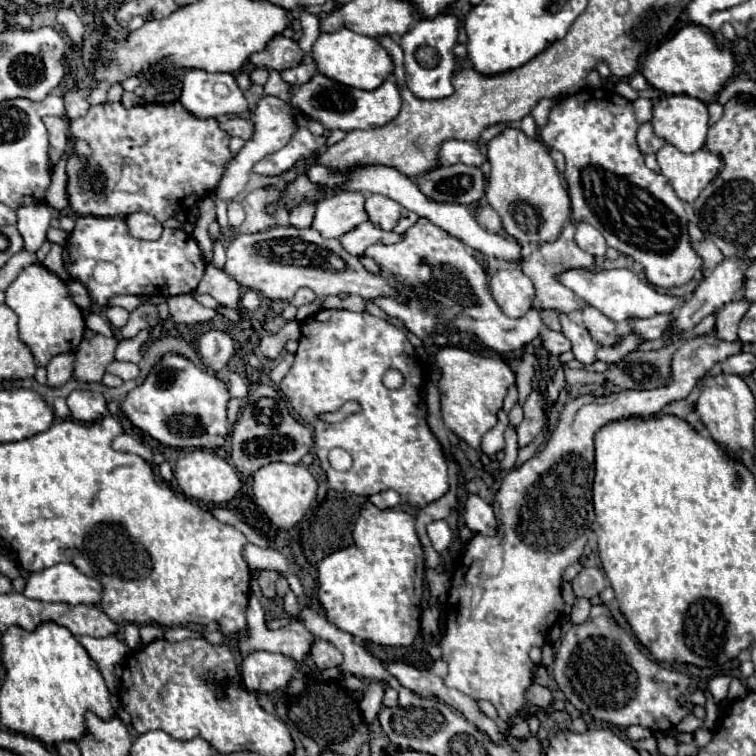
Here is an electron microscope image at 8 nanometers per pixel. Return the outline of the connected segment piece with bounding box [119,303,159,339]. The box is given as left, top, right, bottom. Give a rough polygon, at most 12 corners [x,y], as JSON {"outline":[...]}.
{"outline":[[153,303],[131,311],[129,323],[119,331],[121,339],[133,339],[143,329],[159,323]]}

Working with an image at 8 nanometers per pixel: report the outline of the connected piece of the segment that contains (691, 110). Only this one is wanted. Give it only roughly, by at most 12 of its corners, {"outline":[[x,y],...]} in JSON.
{"outline":[[661,95],[657,135],[685,153],[705,147],[707,105]]}

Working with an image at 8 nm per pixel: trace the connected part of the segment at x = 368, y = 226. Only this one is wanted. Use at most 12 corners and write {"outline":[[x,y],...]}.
{"outline":[[371,221],[341,237],[351,255],[373,243],[399,243],[401,233],[383,231]]}

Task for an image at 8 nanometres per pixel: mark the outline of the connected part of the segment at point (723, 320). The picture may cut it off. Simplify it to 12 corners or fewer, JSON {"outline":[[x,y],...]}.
{"outline":[[747,299],[729,301],[717,309],[717,335],[737,339],[737,327]]}

